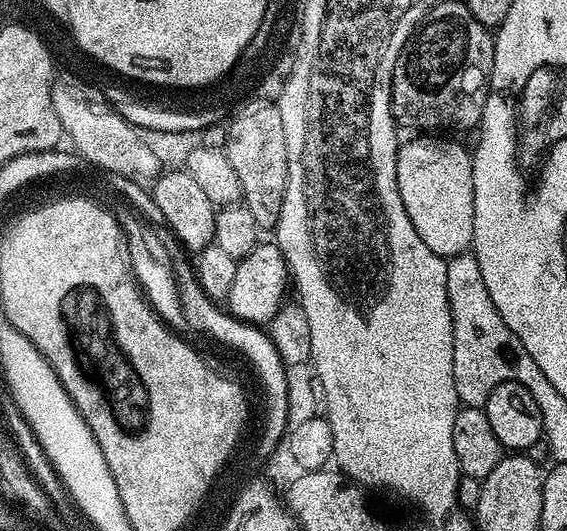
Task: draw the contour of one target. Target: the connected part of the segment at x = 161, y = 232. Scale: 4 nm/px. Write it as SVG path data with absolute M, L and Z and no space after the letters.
M162 224L157 227L157 230L158 238L162 241L162 250L166 253L166 256L164 255L165 261L174 274L176 288L179 290L180 304L183 306L183 314L187 318L189 329L202 334L207 330L214 330L214 336L218 334L213 340L215 343L218 343L222 338L226 338L223 347L235 347L243 354L243 359L247 363L258 362L258 366L262 366L261 374L266 374L266 382L270 382L270 394L264 398L264 402L282 402L282 371L287 368L287 365L276 352L269 333L257 325L235 318L233 314L227 312L223 307L222 311L218 307L221 305L215 299L209 298L202 285L199 284L195 263L192 261L186 247L171 234L169 226Z

